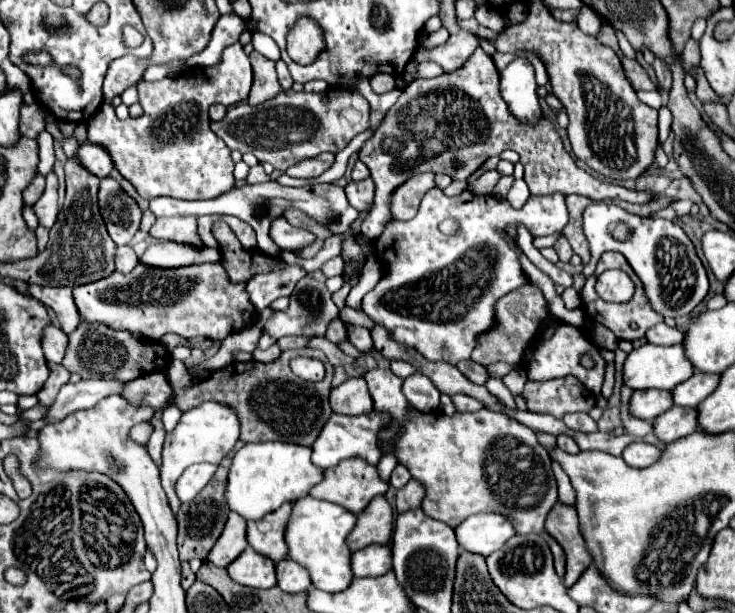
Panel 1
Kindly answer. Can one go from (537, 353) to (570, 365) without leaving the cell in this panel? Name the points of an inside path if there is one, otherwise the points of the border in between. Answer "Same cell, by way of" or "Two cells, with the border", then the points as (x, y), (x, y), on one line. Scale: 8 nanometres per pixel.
Same cell, by way of (552, 365)

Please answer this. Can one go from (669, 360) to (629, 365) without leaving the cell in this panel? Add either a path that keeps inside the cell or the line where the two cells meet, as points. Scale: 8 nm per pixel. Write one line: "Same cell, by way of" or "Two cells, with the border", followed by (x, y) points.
Same cell, by way of (668, 357)

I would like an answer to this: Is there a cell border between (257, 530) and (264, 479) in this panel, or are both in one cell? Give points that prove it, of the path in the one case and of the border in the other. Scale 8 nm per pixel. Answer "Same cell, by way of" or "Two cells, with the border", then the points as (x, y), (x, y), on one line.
Two cells, with the border (247, 521), (259, 520), (260, 518), (263, 518), (266, 514), (272, 513), (274, 510), (279, 510), (280, 506), (284, 505), (284, 502), (293, 503)

